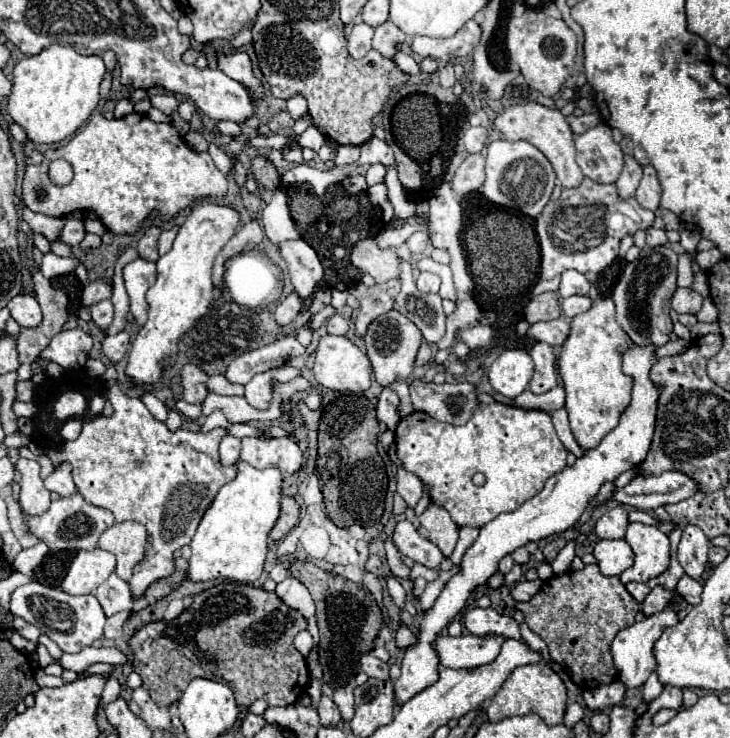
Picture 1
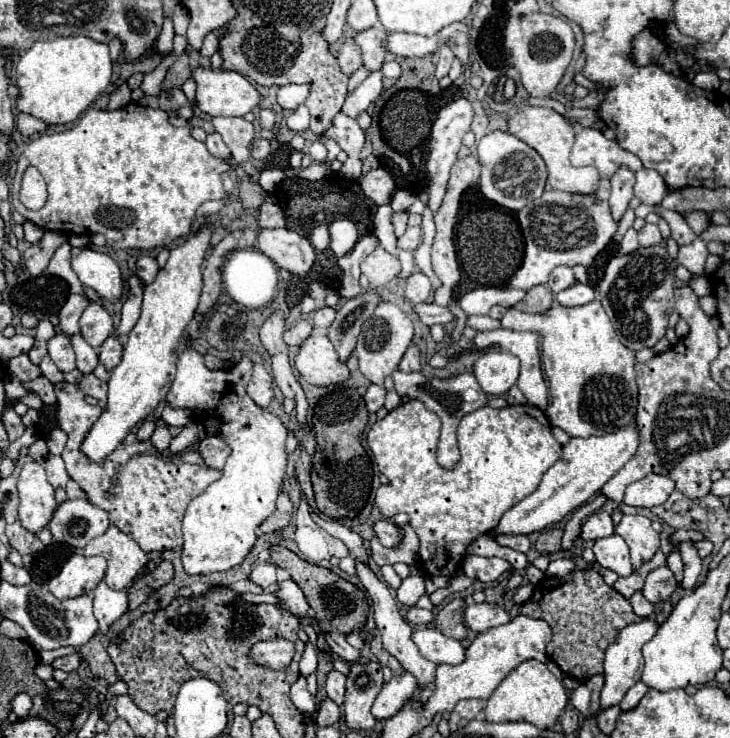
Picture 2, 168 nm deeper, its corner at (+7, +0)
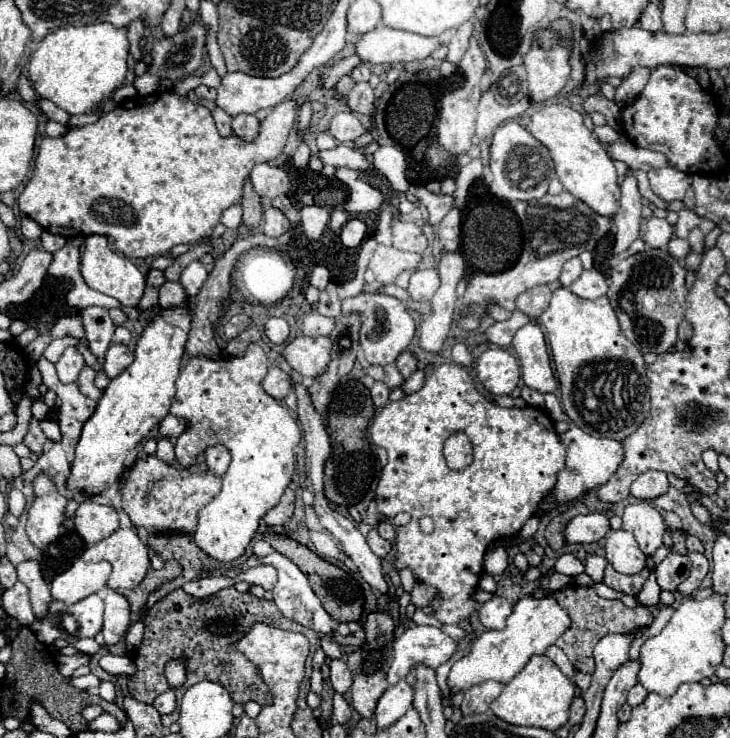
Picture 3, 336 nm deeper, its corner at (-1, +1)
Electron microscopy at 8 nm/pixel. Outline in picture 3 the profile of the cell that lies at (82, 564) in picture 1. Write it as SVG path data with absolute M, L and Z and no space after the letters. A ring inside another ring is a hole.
M76 559L68 571L60 573L52 581L52 599L64 601L68 605L82 601L106 585L110 571L112 565L108 565L108 561L86 563L84 559Z

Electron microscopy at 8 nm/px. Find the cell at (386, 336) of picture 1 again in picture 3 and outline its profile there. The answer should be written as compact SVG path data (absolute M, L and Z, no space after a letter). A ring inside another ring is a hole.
M360 293L356 297L344 299L342 307L356 307L362 311L362 329L360 329L360 347L370 365L390 365L396 363L396 357L412 343L416 333L416 321L408 313L402 301L396 297L380 293Z

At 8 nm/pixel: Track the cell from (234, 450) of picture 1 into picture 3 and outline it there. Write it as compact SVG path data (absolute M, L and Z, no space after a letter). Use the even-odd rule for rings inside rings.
M220 443L212 445L212 447L208 447L204 451L204 455L206 455L206 465L210 467L212 473L216 473L216 475L226 473L226 469L230 465L230 453L228 453L228 449L224 445L220 445Z

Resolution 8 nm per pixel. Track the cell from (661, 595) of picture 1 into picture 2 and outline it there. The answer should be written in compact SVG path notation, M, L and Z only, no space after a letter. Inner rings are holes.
M660 566L656 570L652 570L646 576L646 584L642 588L644 596L652 602L652 604L660 604L664 600L670 598L670 594L678 588L678 582L672 574L672 570L668 566Z

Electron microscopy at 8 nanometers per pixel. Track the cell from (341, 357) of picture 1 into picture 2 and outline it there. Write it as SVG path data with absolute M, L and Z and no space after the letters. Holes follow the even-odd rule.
M322 332L312 334L302 342L298 354L294 356L294 368L308 384L314 386L328 386L348 378L346 364L336 358L332 342L328 342L326 334Z

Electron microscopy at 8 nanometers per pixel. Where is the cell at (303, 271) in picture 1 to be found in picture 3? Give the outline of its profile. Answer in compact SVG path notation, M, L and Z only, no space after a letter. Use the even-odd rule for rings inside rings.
M266 207L266 211L264 211L264 235L268 235L268 237L280 237L286 231L290 231L290 227L292 227L290 221L278 209Z

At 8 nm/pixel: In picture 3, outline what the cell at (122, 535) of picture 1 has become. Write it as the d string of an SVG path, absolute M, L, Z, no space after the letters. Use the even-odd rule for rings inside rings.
M134 527L116 529L110 537L88 546L77 559L112 563L108 585L118 593L140 585L150 567L148 547L140 541Z

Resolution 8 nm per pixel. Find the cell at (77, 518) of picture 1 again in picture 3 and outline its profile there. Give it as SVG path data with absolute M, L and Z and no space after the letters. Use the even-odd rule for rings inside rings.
M82 501L74 515L74 527L88 545L94 545L118 529L118 513L114 507Z

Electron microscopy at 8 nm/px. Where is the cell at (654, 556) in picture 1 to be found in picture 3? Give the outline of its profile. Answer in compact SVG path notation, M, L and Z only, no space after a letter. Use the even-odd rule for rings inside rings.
M644 501L644 503L628 505L624 509L622 519L624 519L622 529L630 531L636 537L640 549L646 555L654 555L654 551L662 545L662 535L666 531L666 523L660 511Z

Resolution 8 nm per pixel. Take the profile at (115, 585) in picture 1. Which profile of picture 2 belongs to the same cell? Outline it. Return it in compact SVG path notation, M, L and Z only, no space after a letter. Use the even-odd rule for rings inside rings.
M100 582L92 594L94 594L94 616L100 624L100 632L106 634L108 628L128 610L126 592L110 590L106 582Z

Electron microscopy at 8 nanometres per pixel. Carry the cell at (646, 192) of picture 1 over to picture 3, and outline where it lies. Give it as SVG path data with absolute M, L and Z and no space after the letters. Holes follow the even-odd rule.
M672 167L652 169L648 171L648 179L650 179L650 189L664 201L684 199L686 189L690 187L690 175L676 171Z

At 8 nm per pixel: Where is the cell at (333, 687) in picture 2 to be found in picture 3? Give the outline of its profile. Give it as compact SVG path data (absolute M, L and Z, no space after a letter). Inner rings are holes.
M334 659L330 663L330 681L332 681L332 687L334 691L338 693L348 693L350 687L352 687L352 675L350 675L350 669L344 661L340 659Z

